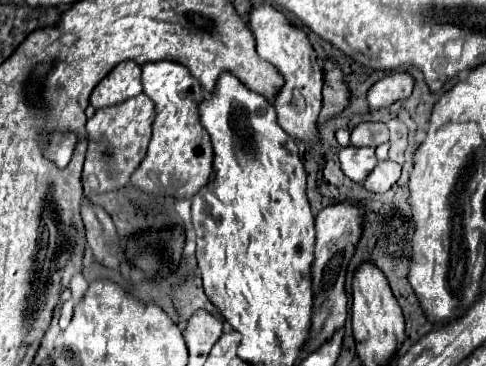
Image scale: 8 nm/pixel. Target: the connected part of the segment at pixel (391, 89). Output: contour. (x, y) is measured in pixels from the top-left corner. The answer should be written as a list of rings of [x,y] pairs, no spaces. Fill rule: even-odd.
[[[398,71],[392,75],[386,75],[378,83],[374,83],[368,91],[368,105],[370,109],[382,109],[390,107],[396,101],[404,101],[410,97],[414,87],[414,79],[406,71]]]

